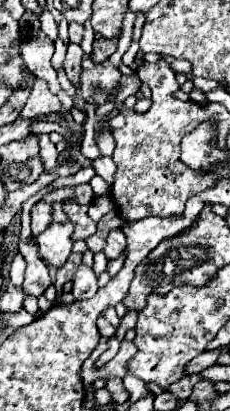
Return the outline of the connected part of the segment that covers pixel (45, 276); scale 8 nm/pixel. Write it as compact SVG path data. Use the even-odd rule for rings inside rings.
M29 242L29 244L19 244L19 252L25 256L27 260L27 272L25 272L25 282L23 282L23 290L29 296L41 296L49 286L51 286L51 276L47 266L39 260L37 252L39 248Z

